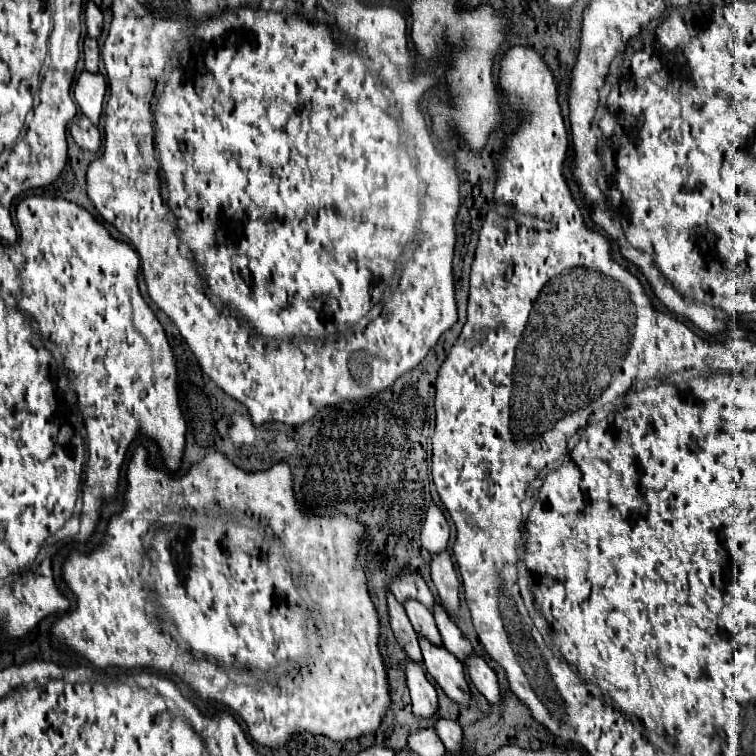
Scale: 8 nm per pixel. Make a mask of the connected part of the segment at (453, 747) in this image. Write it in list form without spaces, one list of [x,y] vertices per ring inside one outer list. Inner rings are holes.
[[[439,718],[435,722],[435,732],[441,738],[441,742],[445,744],[447,752],[457,752],[461,748],[463,732],[461,732],[461,726],[457,722],[447,720],[447,718]]]

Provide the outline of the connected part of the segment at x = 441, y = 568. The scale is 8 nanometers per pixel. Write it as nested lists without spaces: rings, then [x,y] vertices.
[[[449,552],[431,556],[431,580],[449,612],[459,612],[459,578]]]

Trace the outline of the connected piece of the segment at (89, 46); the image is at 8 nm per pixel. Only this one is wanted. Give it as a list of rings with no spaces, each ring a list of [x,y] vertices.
[[[85,38],[83,56],[85,56],[85,68],[89,72],[97,72],[97,68],[99,68],[99,44],[95,38]]]

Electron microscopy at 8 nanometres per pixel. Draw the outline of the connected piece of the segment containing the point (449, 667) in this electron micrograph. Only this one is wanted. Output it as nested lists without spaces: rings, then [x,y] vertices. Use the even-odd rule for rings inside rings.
[[[419,636],[419,646],[423,654],[423,666],[441,686],[441,690],[457,704],[469,702],[469,688],[465,682],[465,668],[445,646],[431,644],[427,638]]]

